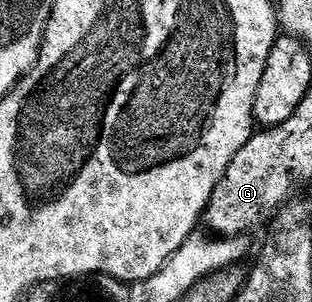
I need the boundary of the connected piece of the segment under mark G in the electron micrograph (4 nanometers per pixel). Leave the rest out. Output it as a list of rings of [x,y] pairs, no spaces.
[[[263,129],[251,136],[245,147],[233,155],[233,163],[229,163],[209,199],[205,225],[207,221],[211,233],[220,238],[238,238],[247,235],[254,225],[270,222],[288,204],[287,196],[293,191],[287,169],[291,169],[291,137],[287,137],[287,133]]]

